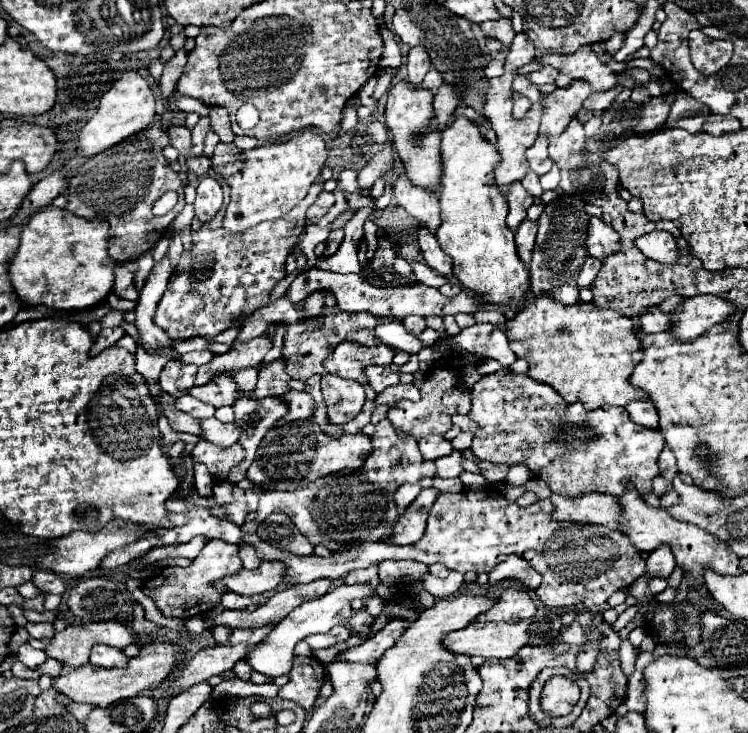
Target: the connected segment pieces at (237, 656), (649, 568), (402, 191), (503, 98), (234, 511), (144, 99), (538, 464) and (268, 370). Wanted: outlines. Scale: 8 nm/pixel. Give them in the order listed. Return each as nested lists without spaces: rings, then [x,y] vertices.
[[[262,626],[262,628],[242,628],[234,630],[228,644],[214,644],[208,648],[202,648],[194,654],[194,658],[188,662],[188,666],[182,670],[182,674],[176,680],[176,686],[172,688],[172,694],[178,694],[186,690],[192,684],[198,684],[202,680],[208,680],[210,676],[222,674],[226,670],[232,670],[232,666],[242,660],[248,650],[256,644],[260,644],[268,632],[274,626]]]
[[[662,546],[660,550],[654,550],[648,560],[646,560],[646,576],[654,578],[654,576],[660,576],[660,578],[668,578],[672,574],[676,566],[676,558],[672,558],[672,550],[668,550],[668,546]]]
[[[400,174],[394,184],[394,198],[422,226],[426,226],[430,232],[436,232],[436,228],[440,226],[440,208],[436,192],[416,186],[408,182],[406,174]]]
[[[502,74],[498,78],[492,78],[488,80],[488,88],[486,88],[486,94],[488,94],[488,102],[484,104],[484,116],[492,122],[492,130],[498,134],[498,142],[496,142],[496,148],[500,152],[500,164],[496,166],[494,170],[494,176],[496,176],[496,184],[500,186],[502,192],[508,190],[508,184],[514,182],[514,180],[522,180],[528,172],[528,162],[524,158],[524,150],[530,148],[538,136],[538,126],[540,126],[540,118],[542,118],[542,110],[544,110],[544,98],[548,94],[542,94],[540,102],[532,104],[528,114],[522,118],[522,120],[514,120],[512,118],[512,80],[514,80],[514,74]]]
[[[234,486],[232,488],[232,492],[234,492],[234,502],[230,502],[230,504],[224,504],[224,512],[226,512],[226,518],[230,518],[232,522],[236,522],[236,524],[244,524],[244,518],[246,518],[246,502],[244,502],[244,492],[238,488],[238,486]]]
[[[126,70],[126,72],[122,72],[122,78],[118,78],[112,84],[112,88],[102,96],[100,108],[80,130],[78,152],[84,156],[94,156],[94,154],[122,142],[124,138],[128,138],[136,132],[142,132],[154,120],[154,114],[156,114],[156,108],[154,108],[152,86],[136,70]]]
[[[510,368],[486,374],[472,386],[472,410],[468,416],[480,426],[470,446],[478,460],[528,466],[556,494],[604,492],[620,496],[626,478],[632,480],[640,494],[650,494],[652,480],[660,474],[658,456],[666,446],[660,430],[634,424],[628,412],[618,406],[588,412],[580,402],[568,404],[552,386],[528,376],[516,376]]]
[[[278,358],[278,360],[274,360],[274,362],[270,362],[270,364],[260,364],[258,366],[258,384],[256,384],[256,388],[252,390],[252,392],[244,392],[244,390],[238,390],[238,398],[240,396],[248,396],[248,398],[266,398],[266,396],[284,396],[288,390],[290,390],[290,386],[288,386],[288,382],[290,382],[292,378],[288,376],[288,372],[286,372],[286,362],[284,362],[284,358]]]

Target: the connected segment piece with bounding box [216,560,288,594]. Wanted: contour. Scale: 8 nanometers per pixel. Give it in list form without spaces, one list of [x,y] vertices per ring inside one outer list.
[[[264,560],[258,568],[254,570],[240,570],[234,576],[226,576],[218,586],[226,586],[228,590],[236,594],[260,594],[260,592],[270,592],[274,590],[286,576],[286,564],[278,560]]]

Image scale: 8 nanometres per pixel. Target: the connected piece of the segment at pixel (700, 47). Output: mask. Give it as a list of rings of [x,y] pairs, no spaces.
[[[692,30],[688,36],[692,64],[702,74],[716,74],[732,58],[730,40],[708,38],[701,30]]]

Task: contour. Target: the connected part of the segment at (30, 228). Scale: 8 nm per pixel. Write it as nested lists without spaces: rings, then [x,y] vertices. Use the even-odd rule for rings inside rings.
[[[48,206],[36,212],[20,236],[20,248],[10,262],[10,280],[20,300],[26,304],[42,304],[54,310],[84,310],[100,304],[114,286],[114,262],[108,256],[108,222],[86,220],[68,210]]]

